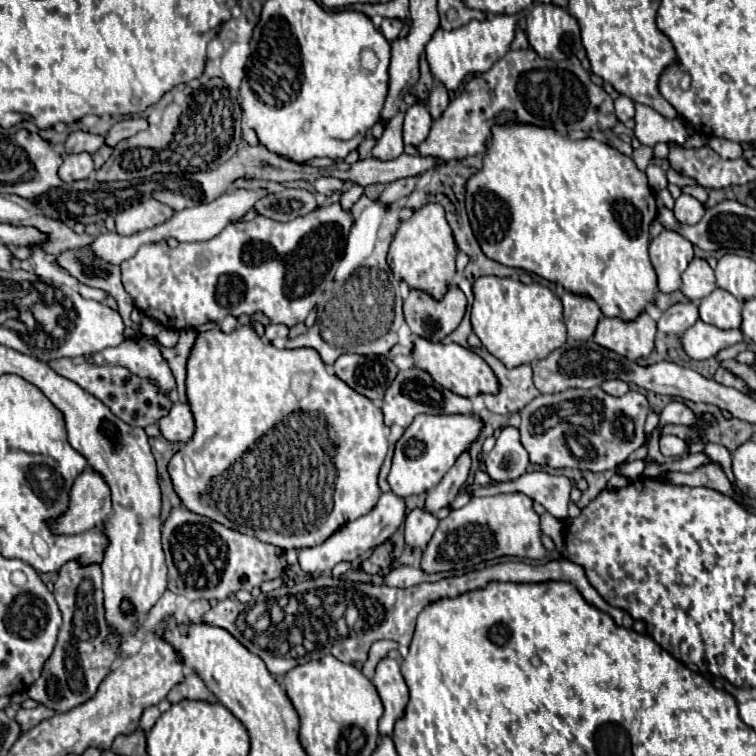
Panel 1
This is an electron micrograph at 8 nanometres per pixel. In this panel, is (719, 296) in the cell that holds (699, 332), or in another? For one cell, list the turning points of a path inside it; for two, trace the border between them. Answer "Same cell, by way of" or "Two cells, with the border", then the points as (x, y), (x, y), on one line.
Two cells, with the border (700, 319), (703, 322), (706, 322), (707, 324), (717, 326), (717, 328), (722, 328), (723, 330), (740, 329)

